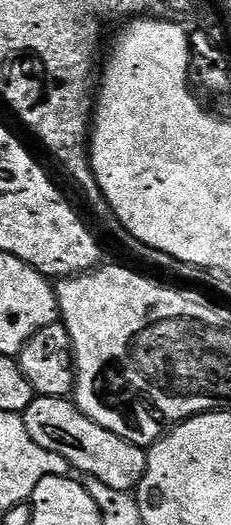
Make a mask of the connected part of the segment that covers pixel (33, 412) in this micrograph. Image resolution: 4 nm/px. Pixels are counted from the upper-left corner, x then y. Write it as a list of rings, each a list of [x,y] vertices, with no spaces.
[[[36,396],[21,415],[34,442],[45,450],[55,451],[75,472],[84,472],[84,477],[100,480],[113,490],[129,493],[134,493],[145,478],[147,452],[140,445],[105,430],[105,426],[97,426],[97,422],[90,420],[70,399]]]

